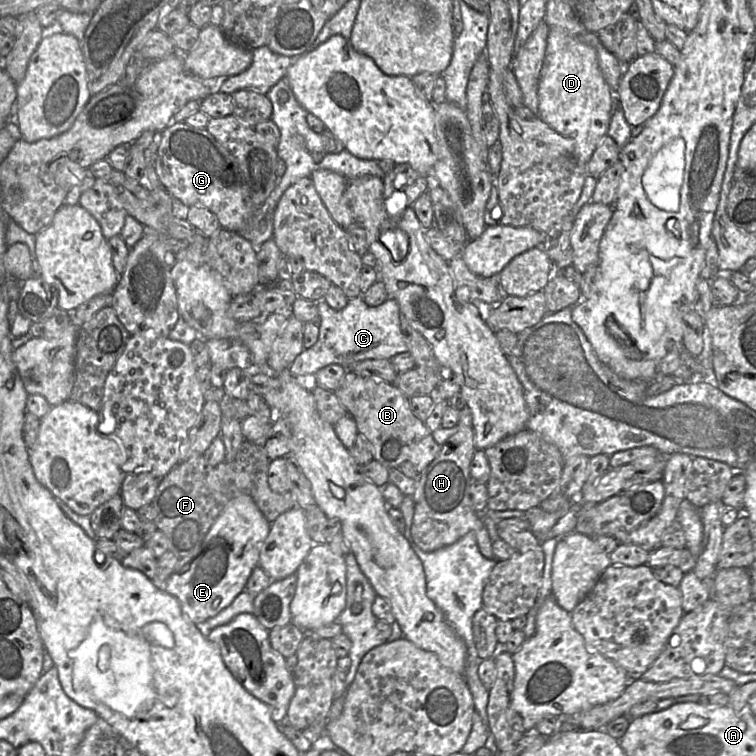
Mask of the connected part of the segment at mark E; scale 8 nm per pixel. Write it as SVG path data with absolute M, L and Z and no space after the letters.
M251 496L235 497L223 509L199 548L179 559L164 590L178 599L183 612L196 625L214 617L246 589L253 569L259 566L260 550L270 527L271 523Z

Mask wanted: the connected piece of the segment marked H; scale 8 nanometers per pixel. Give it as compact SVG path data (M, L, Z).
M465 406L460 411L457 432L442 445L439 454L416 481L412 495L414 516L411 535L415 544L425 552L433 552L451 545L466 533L474 531L481 554L488 559L495 558L482 515L474 510L470 497L470 464L477 450L474 434L471 411Z

